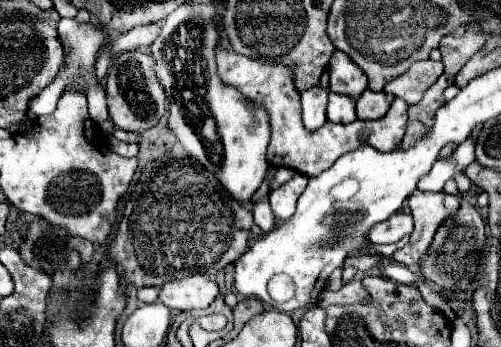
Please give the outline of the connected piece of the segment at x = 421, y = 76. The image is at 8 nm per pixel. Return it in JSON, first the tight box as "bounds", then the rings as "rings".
{"bounds":[385,60,443,106],"rings":[[[421,60],[421,62],[415,62],[405,74],[391,80],[385,86],[385,92],[393,94],[397,98],[403,98],[411,106],[423,98],[425,90],[431,84],[435,84],[441,74],[443,74],[443,62]]]}

